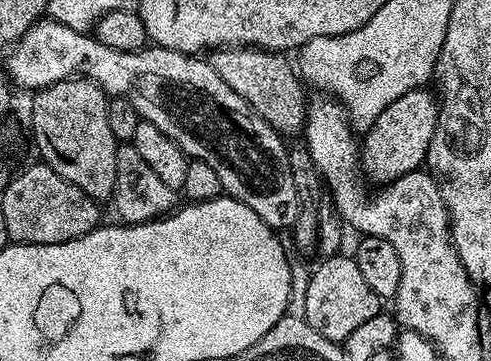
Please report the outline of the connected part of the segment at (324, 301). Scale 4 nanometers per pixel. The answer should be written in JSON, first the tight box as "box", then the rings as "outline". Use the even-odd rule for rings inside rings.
{"box":[303,256,383,343],"outline":[[[352,256],[327,257],[320,263],[322,265],[310,275],[305,285],[303,316],[308,325],[323,335],[323,339],[344,343],[351,331],[358,330],[367,319],[375,319],[375,315],[382,312],[383,299],[371,291]]]}

